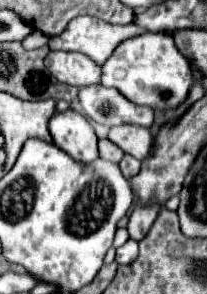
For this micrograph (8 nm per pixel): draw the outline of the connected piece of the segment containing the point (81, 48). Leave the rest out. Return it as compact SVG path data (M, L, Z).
M77 16L73 18L67 28L59 34L49 38L51 50L67 50L67 52L81 52L89 56L95 64L103 64L113 50L125 42L125 38L141 36L147 30L141 30L141 26L135 24L109 24L99 18L89 16Z

